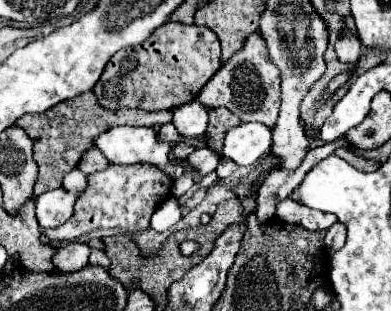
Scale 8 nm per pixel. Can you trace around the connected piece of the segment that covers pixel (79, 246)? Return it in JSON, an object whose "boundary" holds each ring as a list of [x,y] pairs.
{"boundary":[[[71,241],[71,243],[57,245],[57,255],[53,261],[57,263],[57,269],[61,273],[75,273],[89,265],[89,255],[91,255],[91,249],[85,243]]]}

